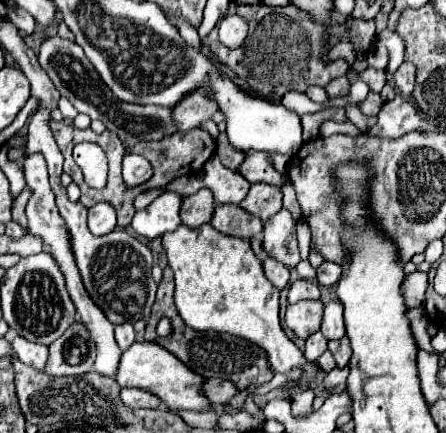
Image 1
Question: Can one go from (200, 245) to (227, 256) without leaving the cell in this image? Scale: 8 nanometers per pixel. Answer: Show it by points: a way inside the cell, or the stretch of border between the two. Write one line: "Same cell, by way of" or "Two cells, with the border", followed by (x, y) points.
Same cell, by way of (214, 249)

